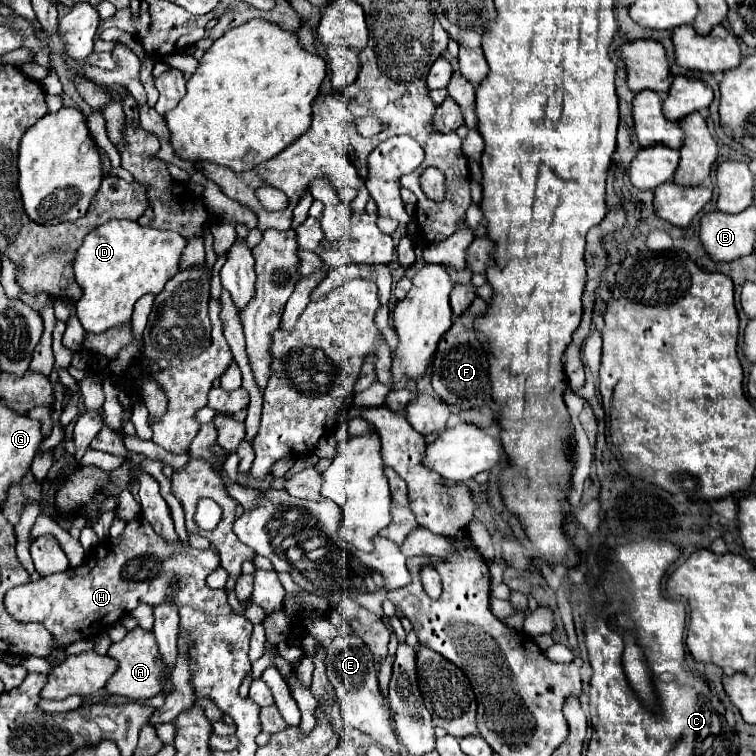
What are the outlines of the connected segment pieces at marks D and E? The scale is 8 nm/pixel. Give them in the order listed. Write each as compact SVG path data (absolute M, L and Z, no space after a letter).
M113 219L91 231L79 247L73 269L83 297L75 303L77 317L87 333L103 333L131 321L135 303L151 293L159 295L163 285L181 269L185 241L179 233L157 231L135 221Z
M335 635L335 639L325 647L327 653L327 677L331 685L337 691L337 697L341 701L341 707L345 711L345 723L353 729L359 729L361 733L369 735L377 743L385 745L391 751L399 751L397 737L393 733L393 727L389 725L389 713L385 711L381 703L381 693L377 687L377 675L375 675L375 663L373 653L365 645L365 641L357 635Z

